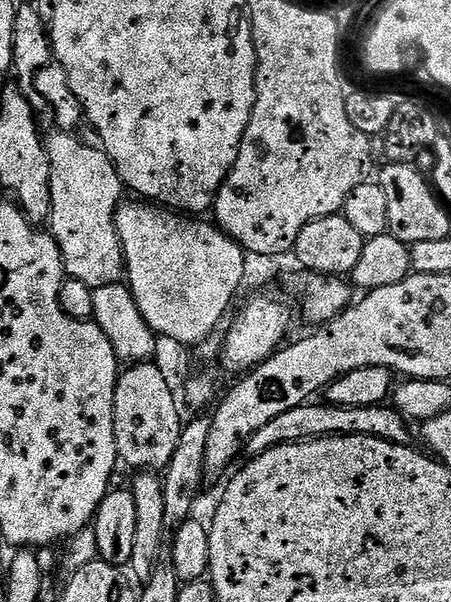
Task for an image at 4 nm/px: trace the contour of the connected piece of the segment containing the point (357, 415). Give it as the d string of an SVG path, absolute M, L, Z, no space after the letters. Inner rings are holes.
M305 403L282 411L282 415L270 419L266 427L261 427L249 439L246 449L252 457L262 455L279 445L289 445L299 441L312 441L315 437L377 437L395 445L405 444L404 425L406 418L391 404L367 405L366 407L342 407L327 403Z

